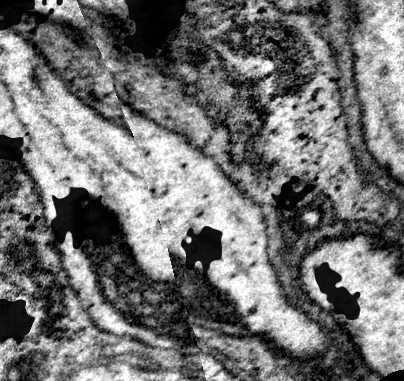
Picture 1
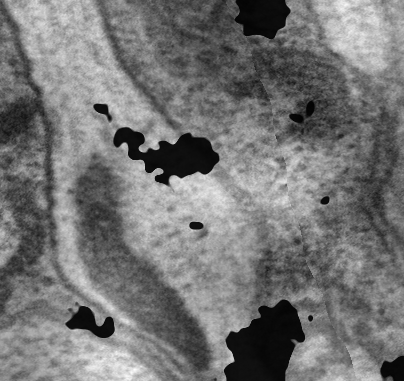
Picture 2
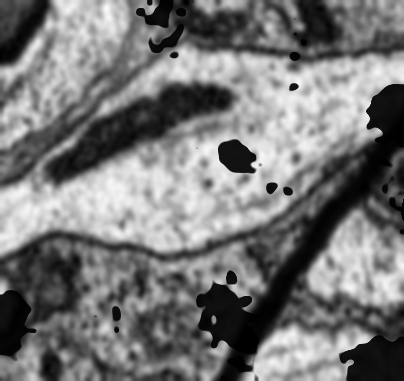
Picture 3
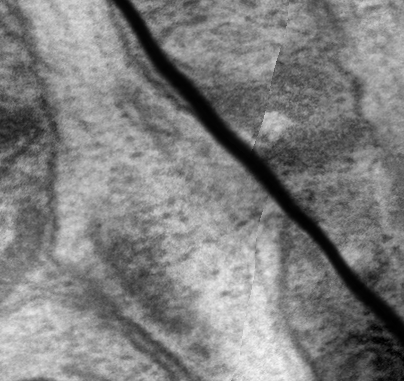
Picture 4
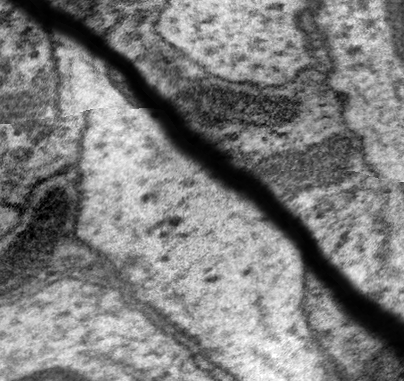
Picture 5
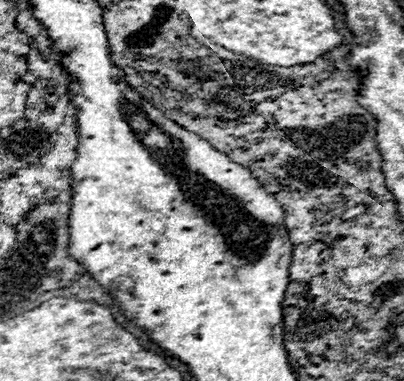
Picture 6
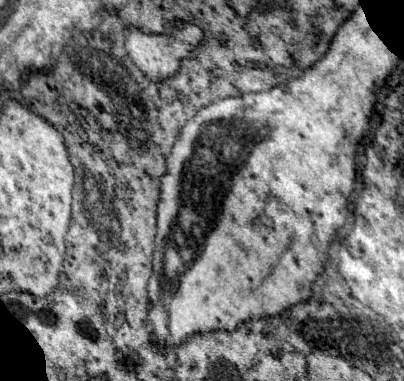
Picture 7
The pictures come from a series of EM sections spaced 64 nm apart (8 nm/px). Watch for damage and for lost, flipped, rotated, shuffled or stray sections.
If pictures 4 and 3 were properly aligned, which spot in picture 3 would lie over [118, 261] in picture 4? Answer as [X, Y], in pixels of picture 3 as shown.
[163, 104]

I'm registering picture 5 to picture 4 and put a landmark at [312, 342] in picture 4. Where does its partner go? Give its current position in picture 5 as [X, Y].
[334, 339]

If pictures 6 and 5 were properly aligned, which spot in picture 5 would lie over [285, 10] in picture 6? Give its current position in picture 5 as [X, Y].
[272, 37]

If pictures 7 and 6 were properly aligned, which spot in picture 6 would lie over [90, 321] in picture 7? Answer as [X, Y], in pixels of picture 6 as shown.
[147, 45]

